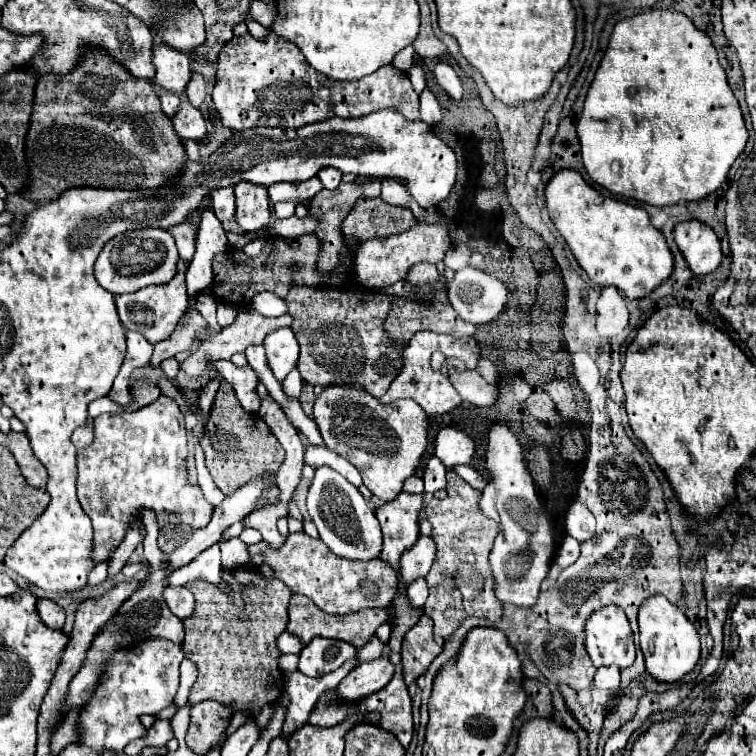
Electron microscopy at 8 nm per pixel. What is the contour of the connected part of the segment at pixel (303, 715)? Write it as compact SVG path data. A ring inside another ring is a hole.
M358 653L354 657L350 657L350 661L346 661L340 669L318 677L318 679L310 679L302 673L290 673L286 677L286 685L284 691L290 695L290 707L286 713L286 723L282 727L284 735L290 735L292 731L296 731L298 727L302 727L308 721L308 715L314 707L314 703L318 701L318 697L328 691L338 687L338 683L358 665Z

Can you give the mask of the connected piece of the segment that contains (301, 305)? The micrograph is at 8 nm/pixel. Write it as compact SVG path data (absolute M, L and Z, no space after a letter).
M292 285L286 303L288 313L294 317L292 331L300 343L298 371L302 379L312 387L360 387L380 399L400 373L406 349L406 345L398 349L384 329L392 299L392 295L372 291L358 293L358 289L352 287Z

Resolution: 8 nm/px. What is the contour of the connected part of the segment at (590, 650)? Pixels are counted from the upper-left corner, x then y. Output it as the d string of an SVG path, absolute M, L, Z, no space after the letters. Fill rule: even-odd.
M616 605L596 609L586 619L586 653L596 667L634 663L634 637L624 611Z

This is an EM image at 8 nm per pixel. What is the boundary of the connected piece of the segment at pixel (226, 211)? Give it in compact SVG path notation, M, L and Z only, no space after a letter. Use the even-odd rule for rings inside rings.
M222 187L214 189L212 193L212 207L220 221L234 219L234 187Z

